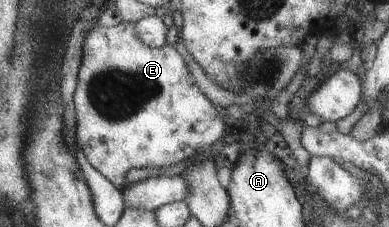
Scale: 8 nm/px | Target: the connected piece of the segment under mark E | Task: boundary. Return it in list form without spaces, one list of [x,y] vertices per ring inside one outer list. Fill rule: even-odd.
[[[122,22],[113,27],[102,28],[100,24],[95,24],[91,30],[86,32],[86,36],[82,42],[82,56],[80,59],[79,73],[77,73],[76,86],[72,96],[72,102],[75,112],[75,142],[76,150],[82,150],[86,156],[88,164],[97,170],[108,182],[121,189],[126,185],[123,175],[130,168],[142,168],[146,166],[160,168],[170,166],[180,160],[185,160],[196,152],[202,152],[204,148],[208,148],[212,143],[219,139],[227,138],[227,128],[222,120],[222,116],[218,114],[216,106],[210,103],[210,100],[200,92],[198,86],[194,84],[192,76],[188,71],[185,63],[182,61],[180,54],[172,47],[164,43],[159,47],[146,46],[142,44],[136,34],[134,34],[134,24]]]

